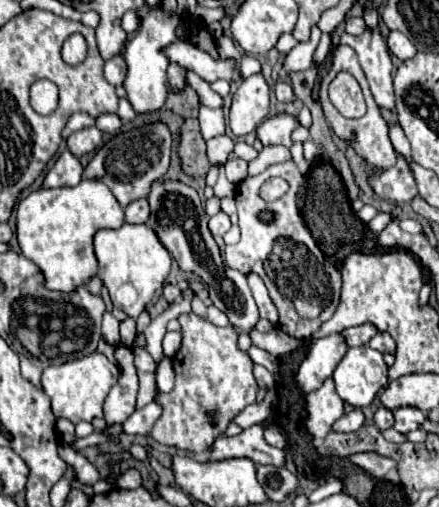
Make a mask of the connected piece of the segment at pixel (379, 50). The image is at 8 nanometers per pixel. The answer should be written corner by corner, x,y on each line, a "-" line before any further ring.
365,30
361,36
341,34
341,44
351,46
361,62
361,68
369,80
371,92
379,108
387,108
395,112
395,94
393,94
393,78
391,78
391,58
387,44
377,30

